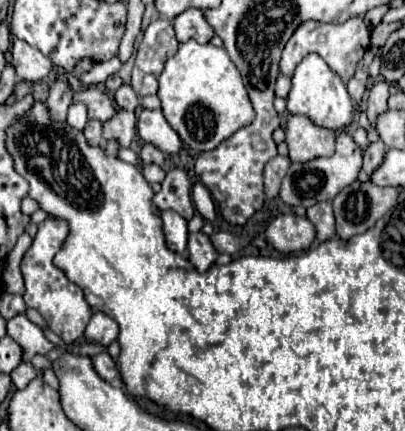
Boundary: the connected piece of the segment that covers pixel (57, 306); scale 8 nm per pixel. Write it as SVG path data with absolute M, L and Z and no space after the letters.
M46 218L42 224L38 224L38 232L34 236L34 242L22 260L22 274L26 280L26 294L24 294L26 306L36 308L44 316L44 320L48 322L50 330L56 332L66 344L72 344L74 340L84 336L88 318L92 316L92 310L88 308L80 288L76 284L72 284L60 268L56 268L52 264L52 258L54 258L56 250L60 250L66 234L68 234L66 222Z

